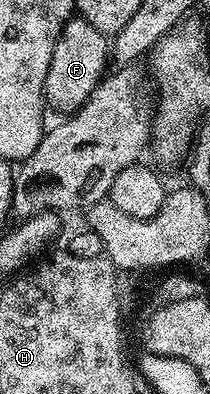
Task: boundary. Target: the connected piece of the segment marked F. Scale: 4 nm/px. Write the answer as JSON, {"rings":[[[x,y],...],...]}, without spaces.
{"rings":[[[70,18],[63,26],[55,42],[55,54],[51,54],[51,66],[47,66],[45,79],[45,103],[50,109],[63,114],[77,113],[91,98],[92,91],[106,75],[105,63],[111,60],[111,40],[104,36],[91,22]]]}

